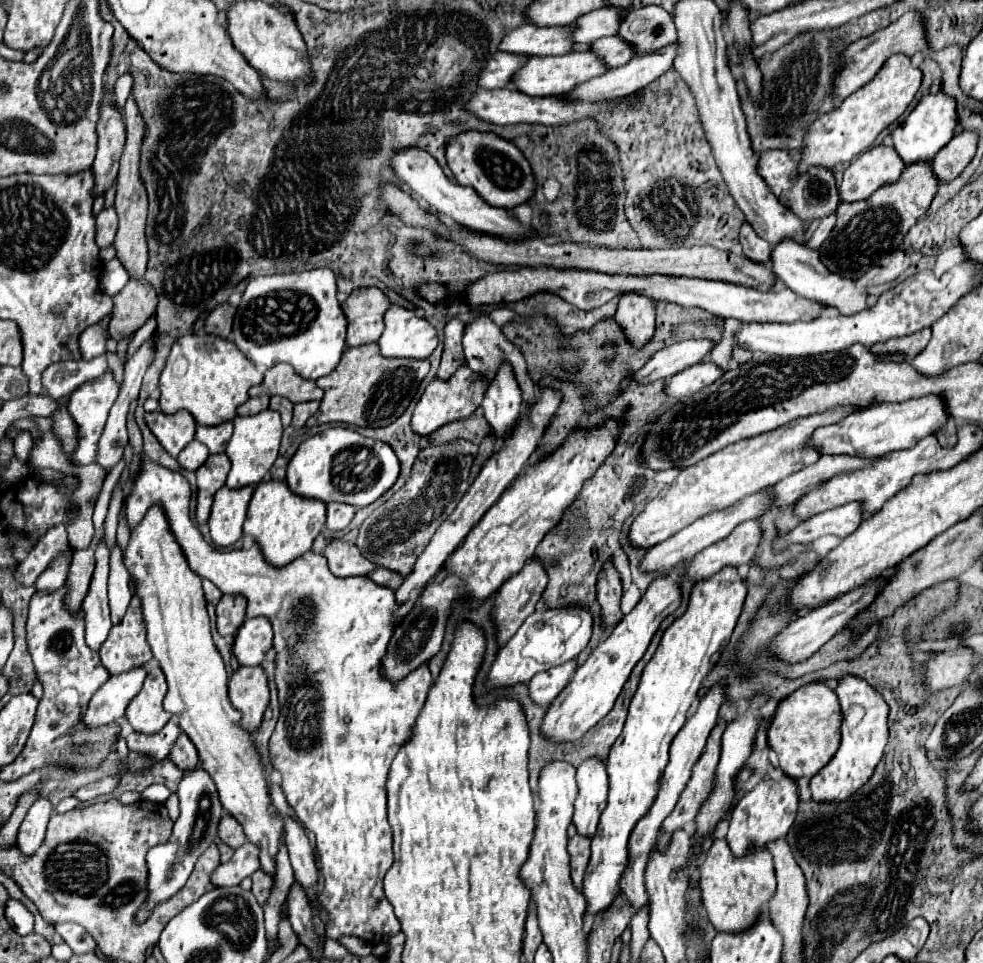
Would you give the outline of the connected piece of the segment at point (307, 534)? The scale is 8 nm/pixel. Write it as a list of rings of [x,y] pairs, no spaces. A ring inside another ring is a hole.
[[[262,480],[250,500],[248,518],[244,522],[244,534],[256,540],[268,564],[282,568],[312,548],[314,538],[324,528],[324,522],[326,504],[292,494],[282,480]]]

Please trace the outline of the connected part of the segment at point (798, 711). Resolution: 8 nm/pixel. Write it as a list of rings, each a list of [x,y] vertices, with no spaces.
[[[824,682],[804,684],[786,696],[768,726],[768,746],[778,754],[780,768],[790,778],[812,778],[820,768],[824,768],[838,750],[838,724],[842,722],[842,712],[838,708],[836,694]]]

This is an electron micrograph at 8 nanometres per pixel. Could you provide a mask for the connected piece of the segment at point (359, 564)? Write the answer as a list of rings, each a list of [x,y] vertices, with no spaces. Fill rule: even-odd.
[[[334,540],[326,546],[324,556],[328,558],[328,566],[338,576],[364,576],[378,568],[378,564],[366,560],[354,544],[346,544],[342,540]]]

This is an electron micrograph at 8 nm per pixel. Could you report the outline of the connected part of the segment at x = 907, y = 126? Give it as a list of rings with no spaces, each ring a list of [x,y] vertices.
[[[928,94],[924,96],[916,108],[906,116],[902,124],[898,124],[892,130],[892,142],[894,150],[902,158],[904,164],[914,164],[914,162],[930,162],[940,148],[944,148],[950,138],[954,136],[956,128],[956,104],[950,100],[946,94]]]

